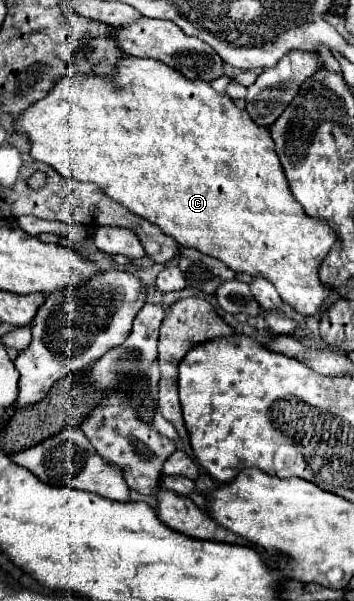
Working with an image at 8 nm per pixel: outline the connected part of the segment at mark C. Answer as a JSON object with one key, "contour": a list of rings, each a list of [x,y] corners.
{"contour":[[[126,57],[118,63],[114,79],[64,77],[44,99],[18,117],[16,131],[30,137],[30,155],[36,161],[56,167],[68,179],[96,183],[128,211],[174,237],[178,245],[216,257],[236,273],[266,277],[300,315],[316,315],[334,293],[330,285],[322,285],[318,269],[338,241],[336,233],[326,227],[324,219],[306,215],[290,193],[270,131],[256,125],[244,109],[238,109],[228,95],[216,93],[208,83],[190,81],[156,59]]]}

